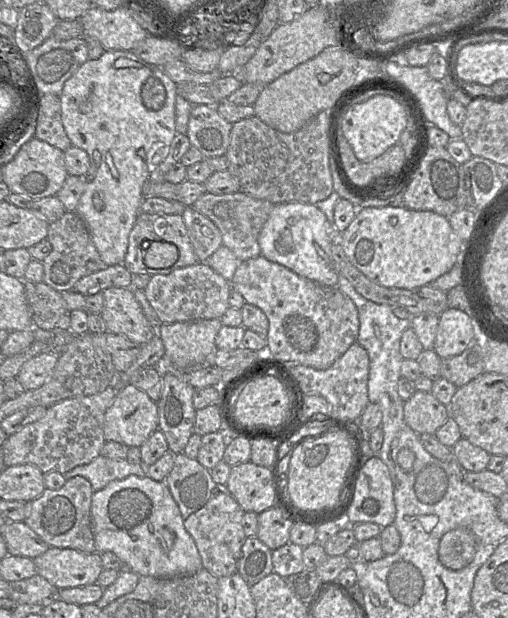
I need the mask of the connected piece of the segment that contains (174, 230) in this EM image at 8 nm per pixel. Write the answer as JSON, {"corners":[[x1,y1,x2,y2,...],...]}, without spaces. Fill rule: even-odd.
{"corners":[[144,212,138,214,134,227,129,235,127,252,125,254,124,262,122,263,132,274,146,273,150,276,168,275,176,269,195,265,197,263,199,263,199,261,194,252,182,215],[153,241,165,241,172,243,177,247,179,258,174,265,169,268,161,269,153,269,145,265,143,261,145,251]]}

